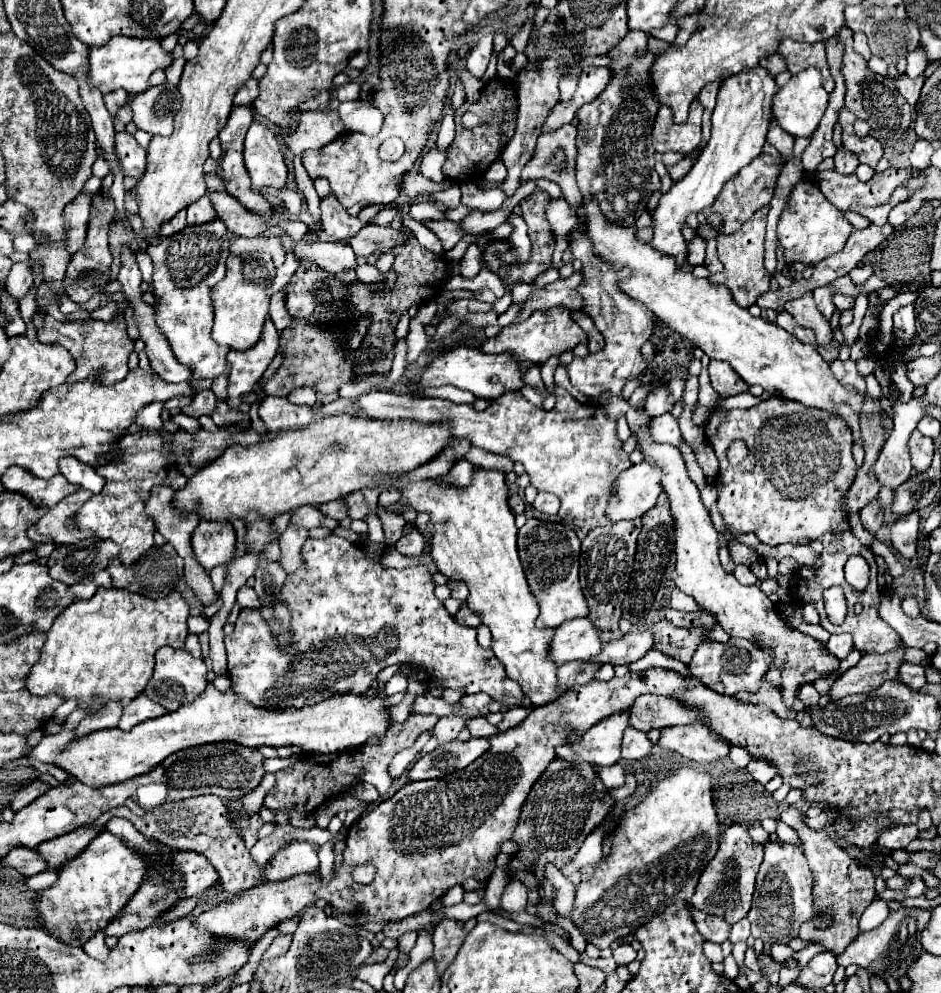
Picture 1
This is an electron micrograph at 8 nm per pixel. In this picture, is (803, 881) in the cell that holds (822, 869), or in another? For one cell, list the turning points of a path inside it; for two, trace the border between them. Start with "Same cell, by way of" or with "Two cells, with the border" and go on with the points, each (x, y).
Two cells, with the border (801, 847), (803, 853), (805, 854), (805, 857), (807, 858), (809, 869), (813, 874), (814, 906), (818, 914)

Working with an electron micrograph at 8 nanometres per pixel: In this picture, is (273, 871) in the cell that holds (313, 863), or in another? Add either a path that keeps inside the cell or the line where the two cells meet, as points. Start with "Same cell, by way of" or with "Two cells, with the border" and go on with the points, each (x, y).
Same cell, by way of (293, 862)

